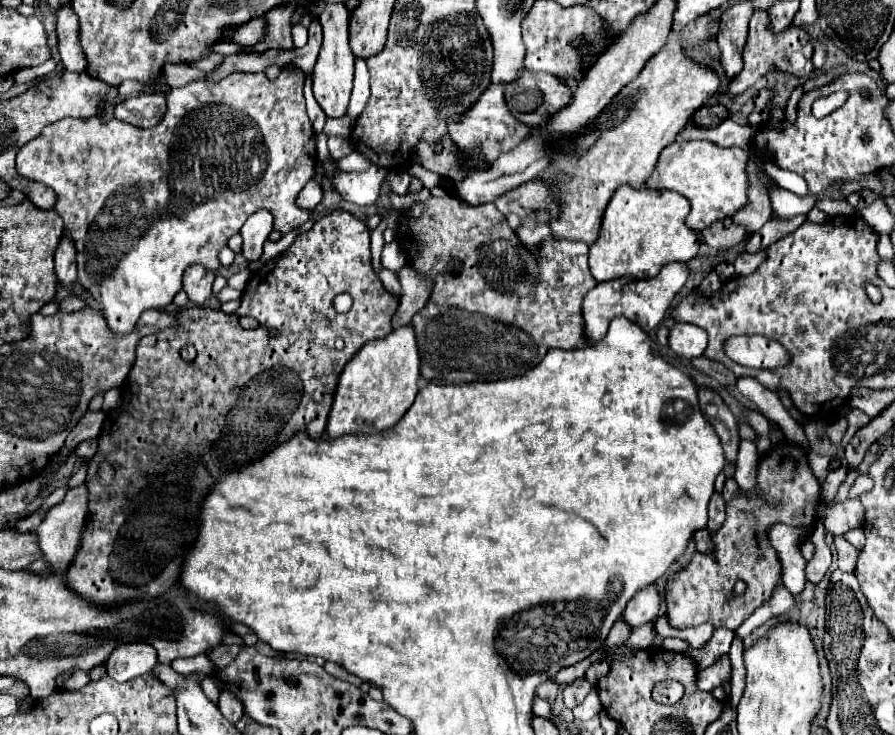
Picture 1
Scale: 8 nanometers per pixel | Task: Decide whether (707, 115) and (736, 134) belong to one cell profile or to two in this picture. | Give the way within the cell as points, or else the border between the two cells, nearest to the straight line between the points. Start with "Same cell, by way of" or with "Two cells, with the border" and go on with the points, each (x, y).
Two cells, with the border (692, 118), (693, 121), (696, 123), (696, 126), (699, 126), (700, 128), (713, 128), (719, 126), (722, 122), (725, 122), (727, 119), (731, 118)

